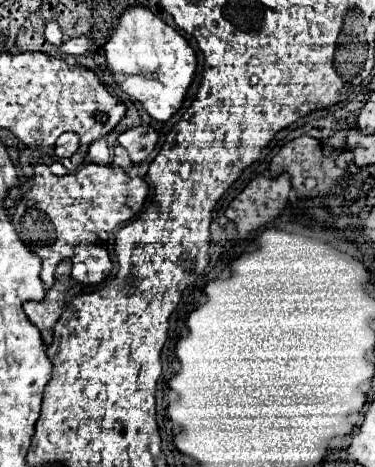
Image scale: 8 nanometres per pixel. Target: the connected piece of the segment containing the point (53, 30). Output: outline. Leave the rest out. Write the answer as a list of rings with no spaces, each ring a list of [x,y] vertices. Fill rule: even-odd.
[[[49,22],[49,24],[47,24],[47,28],[45,28],[45,38],[47,38],[51,44],[61,46],[61,42],[63,42],[63,38],[61,38],[61,36],[63,36],[63,34],[61,34],[59,24],[57,24],[57,22]]]

